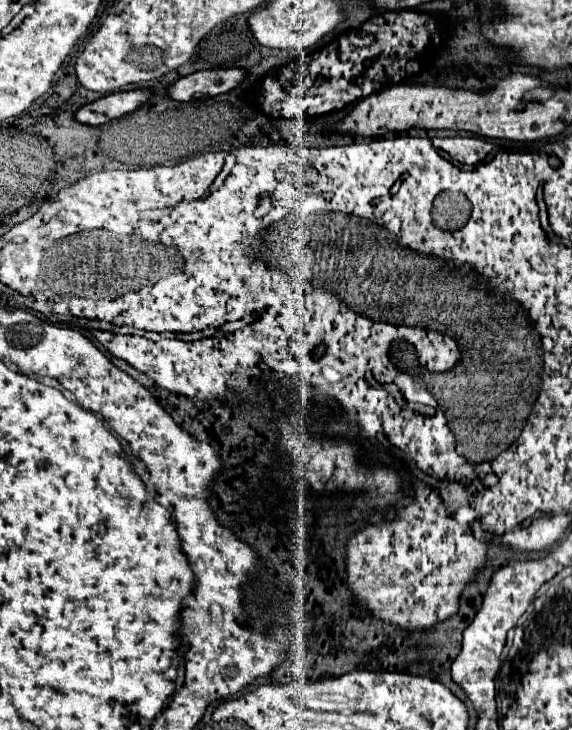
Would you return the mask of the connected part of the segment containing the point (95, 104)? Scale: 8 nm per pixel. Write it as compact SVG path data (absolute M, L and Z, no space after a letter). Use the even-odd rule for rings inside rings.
M146 89L112 93L112 95L106 95L98 101L92 101L92 103L86 103L84 107L80 107L74 113L74 119L82 125L104 125L104 123L108 123L108 119L118 119L118 117L134 111L148 99L150 99L150 91L146 91Z

